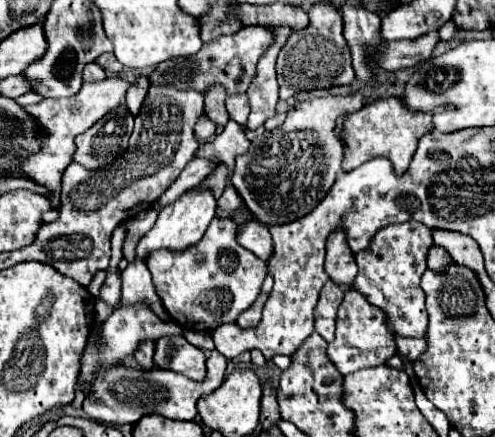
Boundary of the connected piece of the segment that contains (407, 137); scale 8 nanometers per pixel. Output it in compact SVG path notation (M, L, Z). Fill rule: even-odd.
M397 97L377 99L371 105L365 105L353 115L347 115L343 121L343 129L339 133L343 141L343 161L341 169L351 171L365 161L375 157L385 157L393 165L395 175L403 175L409 167L409 161L417 149L417 141L431 131L433 113L411 113L403 109L403 103Z

